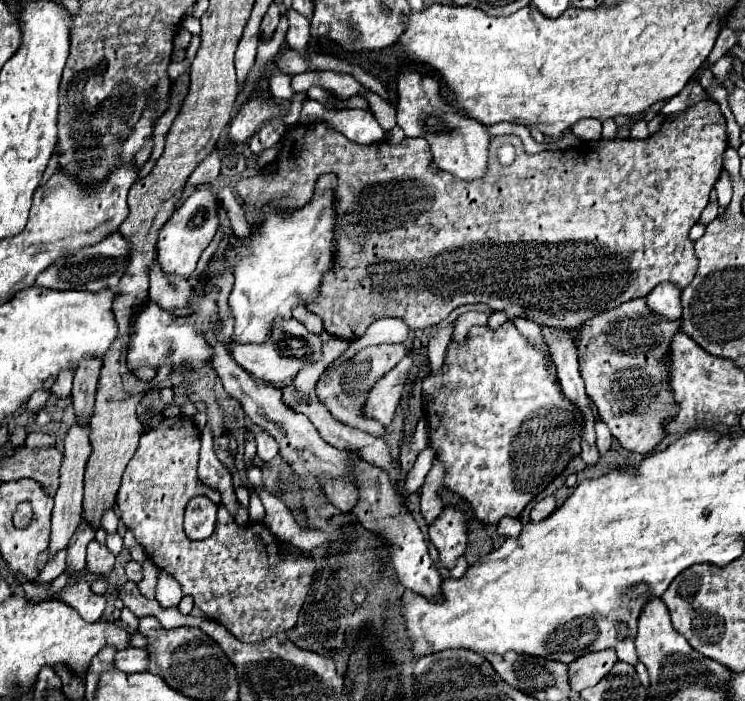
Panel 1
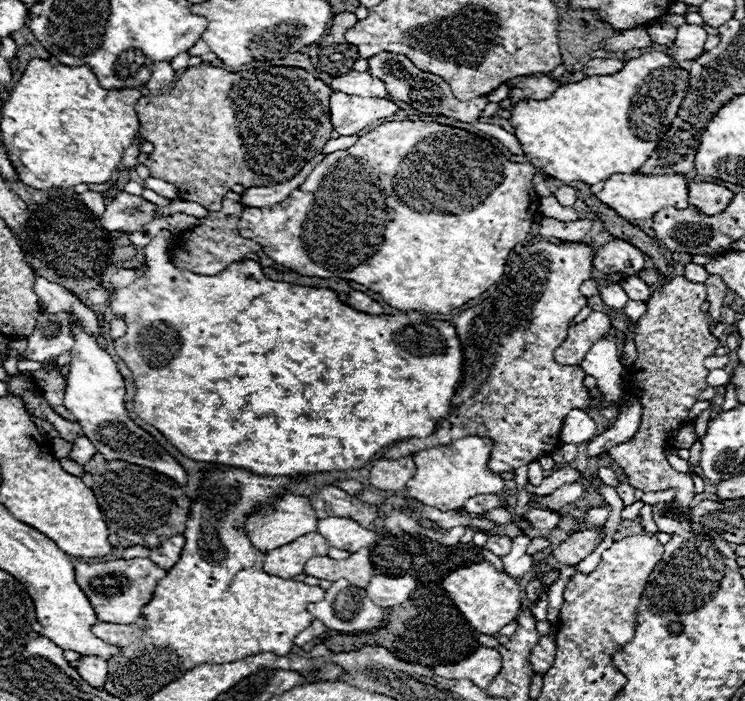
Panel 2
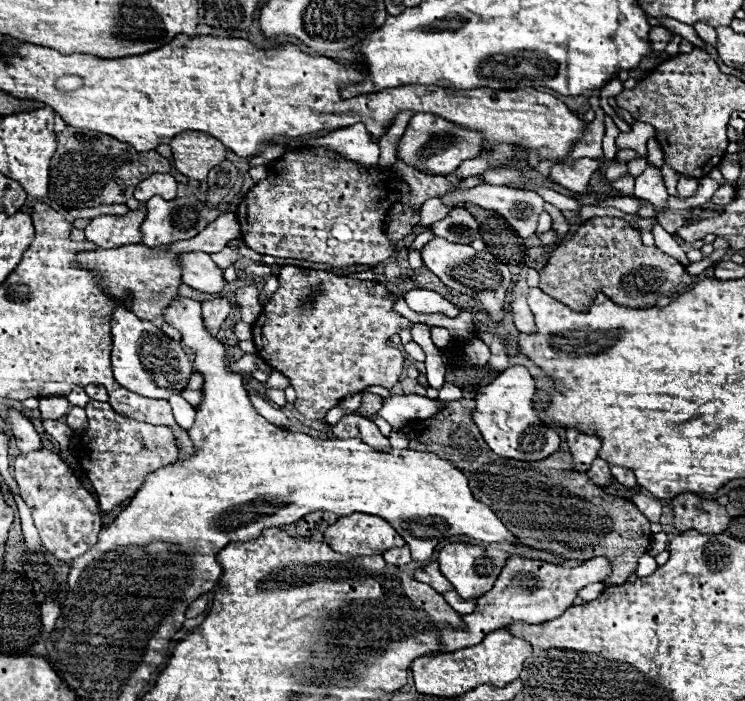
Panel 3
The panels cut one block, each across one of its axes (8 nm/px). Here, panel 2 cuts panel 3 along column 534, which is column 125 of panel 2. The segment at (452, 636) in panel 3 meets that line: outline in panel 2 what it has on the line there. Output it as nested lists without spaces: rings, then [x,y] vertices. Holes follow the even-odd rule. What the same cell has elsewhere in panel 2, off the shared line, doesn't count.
[[[132,558],[132,560],[112,560],[100,564],[84,564],[74,560],[76,580],[80,590],[90,600],[96,610],[98,620],[108,620],[116,624],[132,624],[140,618],[142,608],[150,602],[158,580],[162,580],[168,572],[156,566],[150,558]]]

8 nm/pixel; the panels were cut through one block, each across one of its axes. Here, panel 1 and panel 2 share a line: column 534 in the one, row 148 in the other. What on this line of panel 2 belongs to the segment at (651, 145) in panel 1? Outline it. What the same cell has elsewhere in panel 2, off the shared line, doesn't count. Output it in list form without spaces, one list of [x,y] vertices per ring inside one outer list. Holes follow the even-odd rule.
[[[202,62],[182,72],[168,94],[142,96],[136,102],[136,112],[140,114],[138,136],[154,146],[144,166],[152,178],[172,182],[182,200],[196,202],[208,212],[218,212],[222,208],[222,196],[234,186],[248,190],[286,182],[324,148],[334,132],[328,108],[330,94],[332,90],[304,68],[250,66],[242,72],[228,72]]]

